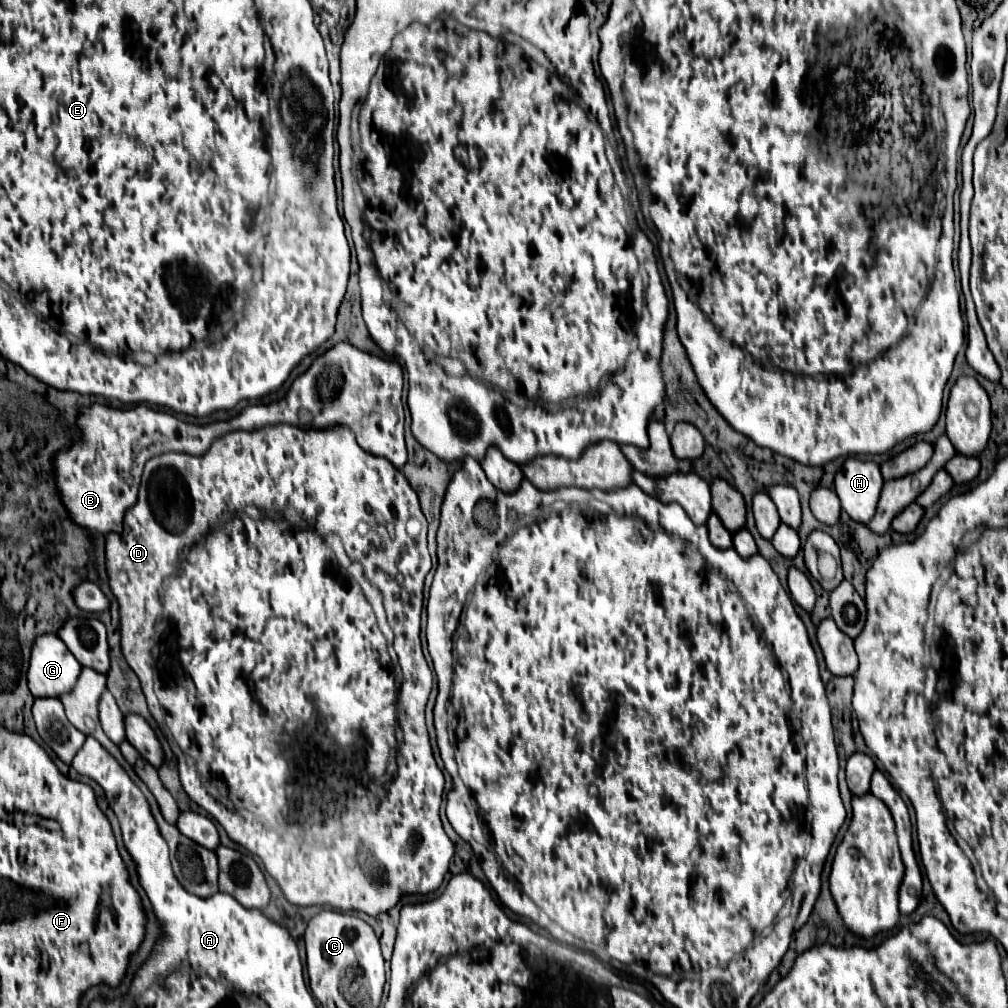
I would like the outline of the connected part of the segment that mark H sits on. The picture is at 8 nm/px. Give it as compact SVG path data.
M848 457L836 473L834 489L840 497L842 509L860 523L870 523L876 513L880 491L884 485L880 467L874 461L860 461Z

